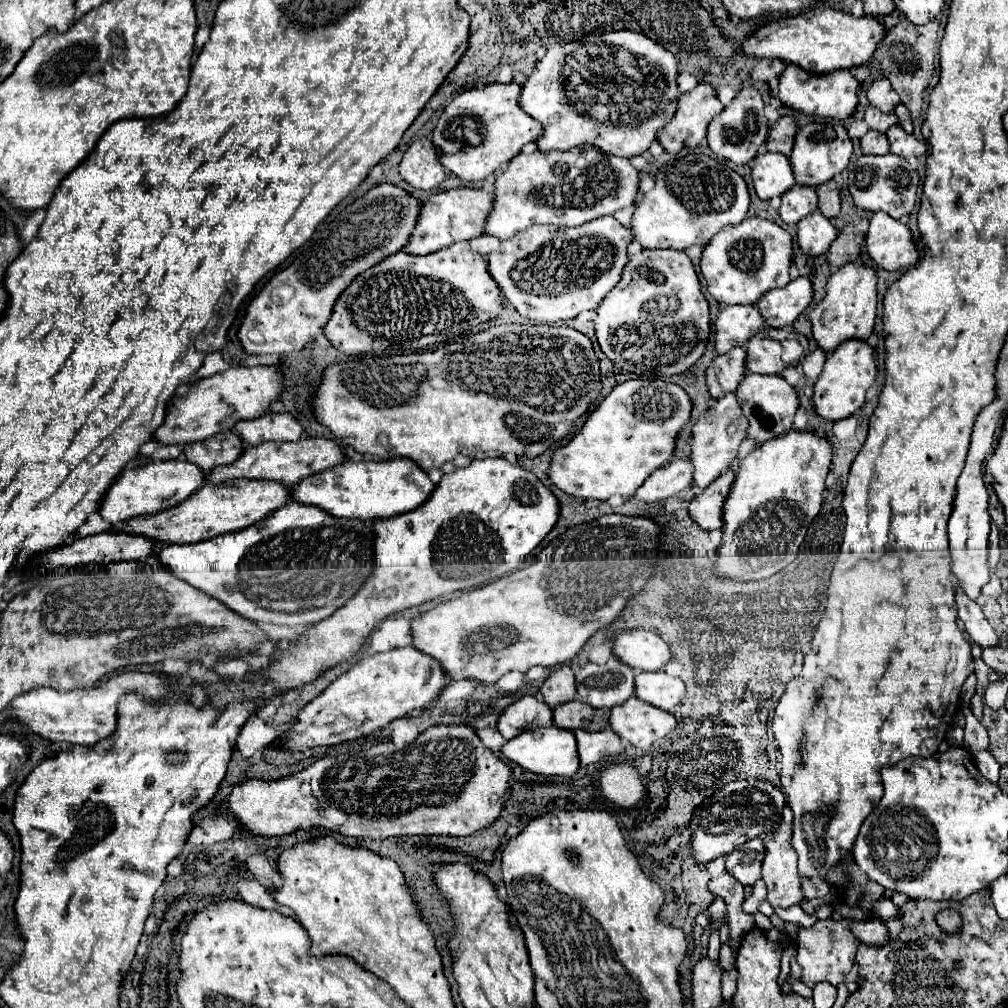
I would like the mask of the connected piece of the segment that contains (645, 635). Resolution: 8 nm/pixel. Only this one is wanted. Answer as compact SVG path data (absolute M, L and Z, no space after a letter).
M622 630L612 638L612 652L626 666L640 672L662 670L670 660L670 646L652 630Z

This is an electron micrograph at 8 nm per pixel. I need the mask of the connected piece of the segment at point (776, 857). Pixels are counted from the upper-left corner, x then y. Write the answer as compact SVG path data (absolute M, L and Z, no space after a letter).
M780 824L770 836L764 838L766 856L762 862L762 880L766 882L768 902L776 908L790 908L802 902L800 876L796 872L798 854L790 846L792 826Z

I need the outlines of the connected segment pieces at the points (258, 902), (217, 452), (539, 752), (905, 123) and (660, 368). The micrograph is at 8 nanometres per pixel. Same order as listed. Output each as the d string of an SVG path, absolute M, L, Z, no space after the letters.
M238 880L238 894L244 902L254 904L256 908L266 908L266 910L276 910L276 912L284 912L284 908L270 896L270 892L256 880Z
M220 432L208 440L186 444L184 456L188 462L196 464L200 470L210 472L218 464L230 464L242 454L244 442L236 432Z
M558 726L526 730L526 732L518 734L516 738L508 740L500 752L510 762L522 766L528 772L542 774L542 776L572 776L578 770L578 752L576 752L574 734L570 730L562 730Z
M898 104L898 106L894 108L894 114L898 116L898 124L900 124L906 132L912 132L912 120L910 120L908 108L904 108L902 104Z
M642 250L640 254L628 256L628 262L626 262L626 266L622 270L622 276L620 276L620 282L608 292L608 296L600 302L600 306L596 310L594 330L596 330L596 338L598 338L598 344L600 344L600 350L616 366L620 366L622 370L628 370L628 372L638 374L638 376L652 376L652 374L672 376L672 374L682 374L682 372L690 370L690 366L702 356L702 352L706 348L706 342L708 342L708 334L710 334L710 326L708 326L708 302L706 302L706 298L704 298L704 294L700 290L700 280L698 280L698 274L696 274L690 258L684 252L678 252L678 250Z

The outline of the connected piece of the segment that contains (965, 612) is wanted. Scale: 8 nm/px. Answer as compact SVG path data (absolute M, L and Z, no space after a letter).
M956 586L956 604L958 604L958 618L964 622L966 632L980 648L1000 646L1000 636L994 632L990 622L984 618L980 606L964 596L964 592Z

